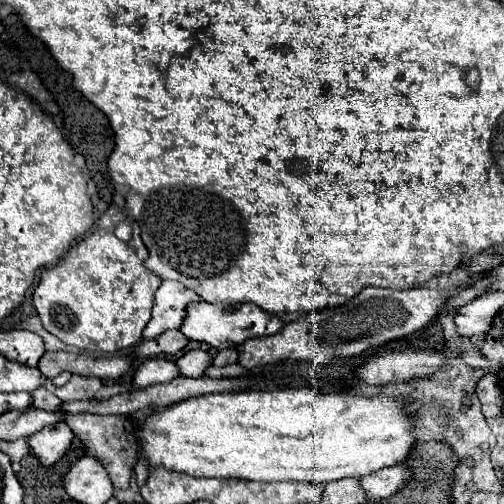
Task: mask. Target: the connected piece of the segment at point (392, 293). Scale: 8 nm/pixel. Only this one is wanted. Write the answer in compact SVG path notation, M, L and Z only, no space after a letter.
M366 288L356 298L342 306L326 308L302 316L298 322L288 322L278 334L250 338L238 346L240 364L244 368L270 366L280 360L304 360L314 364L326 364L332 358L346 358L362 354L366 348L382 346L388 340L404 338L420 328L424 328L432 318L436 318L446 292L412 288L412 290L386 290L386 288Z

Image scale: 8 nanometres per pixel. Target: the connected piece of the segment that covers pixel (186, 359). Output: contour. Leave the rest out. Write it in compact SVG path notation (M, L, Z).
M200 348L188 350L182 358L176 360L176 364L180 368L180 374L188 376L188 378L200 378L210 362L212 362L212 358L208 356L208 352L200 350Z

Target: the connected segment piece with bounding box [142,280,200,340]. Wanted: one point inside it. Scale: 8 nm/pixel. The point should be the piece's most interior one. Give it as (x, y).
(172, 299)

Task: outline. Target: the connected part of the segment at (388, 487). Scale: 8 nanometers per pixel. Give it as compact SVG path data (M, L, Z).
M406 464L390 466L360 478L360 488L368 494L368 498L382 500L382 498L390 498L410 478L412 478L412 472L408 470Z

